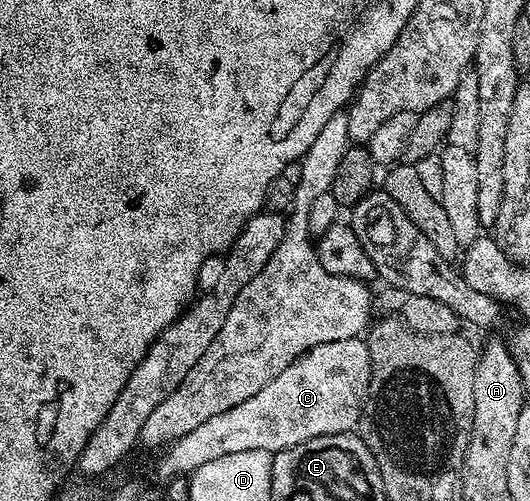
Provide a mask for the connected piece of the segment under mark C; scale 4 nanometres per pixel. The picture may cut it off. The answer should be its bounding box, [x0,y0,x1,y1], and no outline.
[155,338,371,485]

